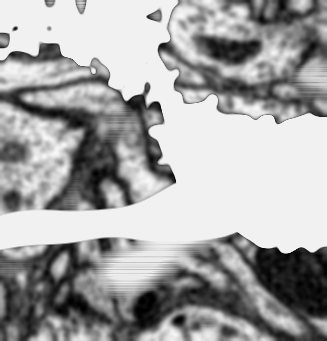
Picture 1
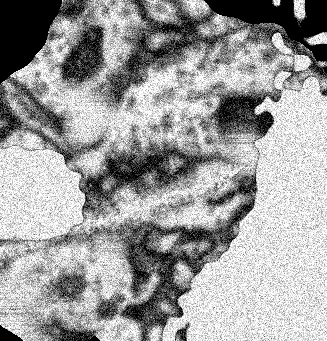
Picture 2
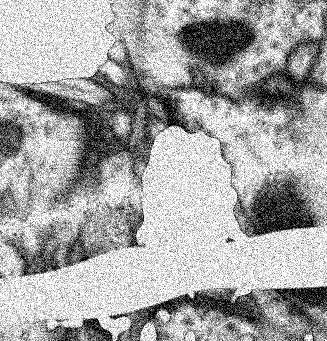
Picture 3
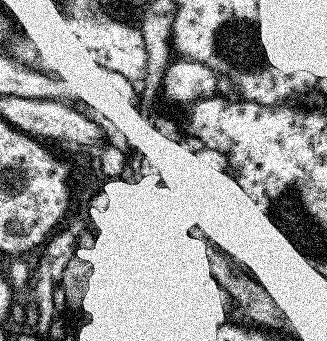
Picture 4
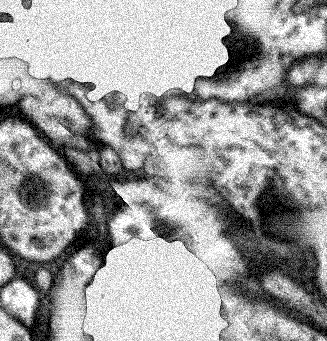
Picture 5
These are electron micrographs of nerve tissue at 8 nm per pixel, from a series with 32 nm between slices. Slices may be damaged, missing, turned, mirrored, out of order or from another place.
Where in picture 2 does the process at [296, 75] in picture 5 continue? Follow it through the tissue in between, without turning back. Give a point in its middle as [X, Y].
[165, 14]

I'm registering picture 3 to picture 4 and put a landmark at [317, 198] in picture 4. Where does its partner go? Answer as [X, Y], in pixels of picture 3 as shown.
[306, 186]

